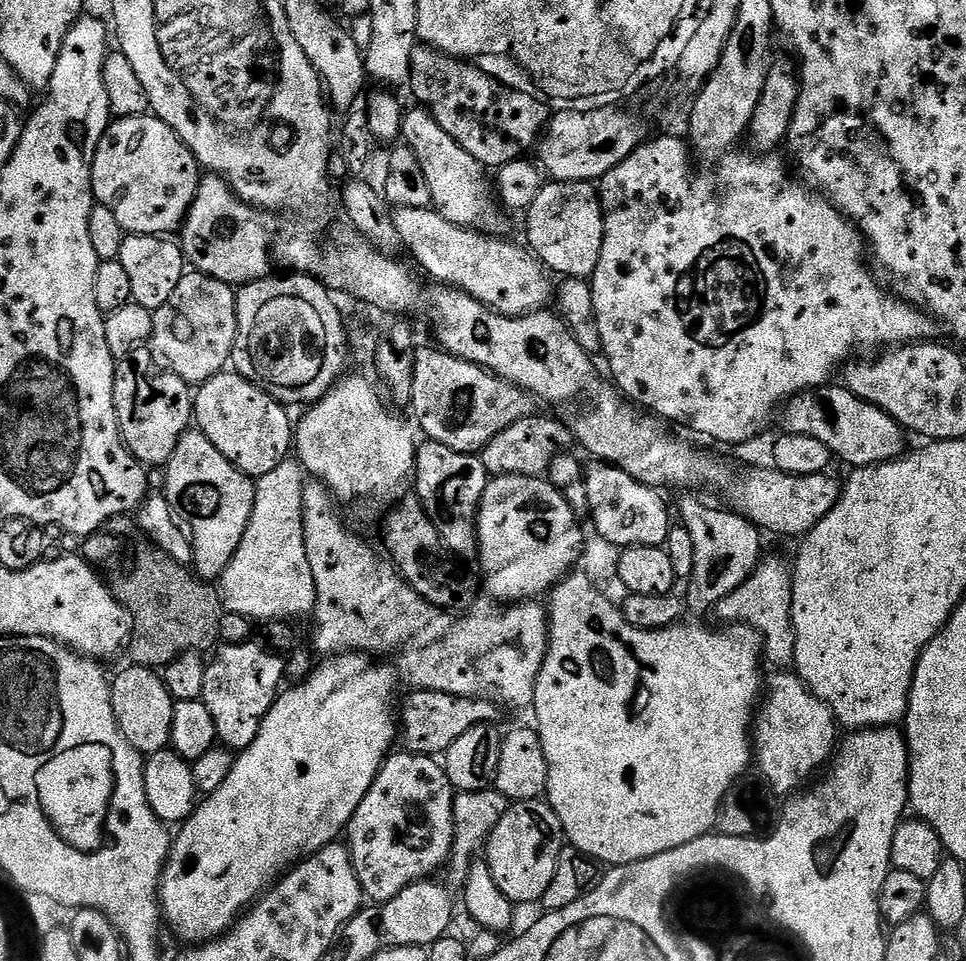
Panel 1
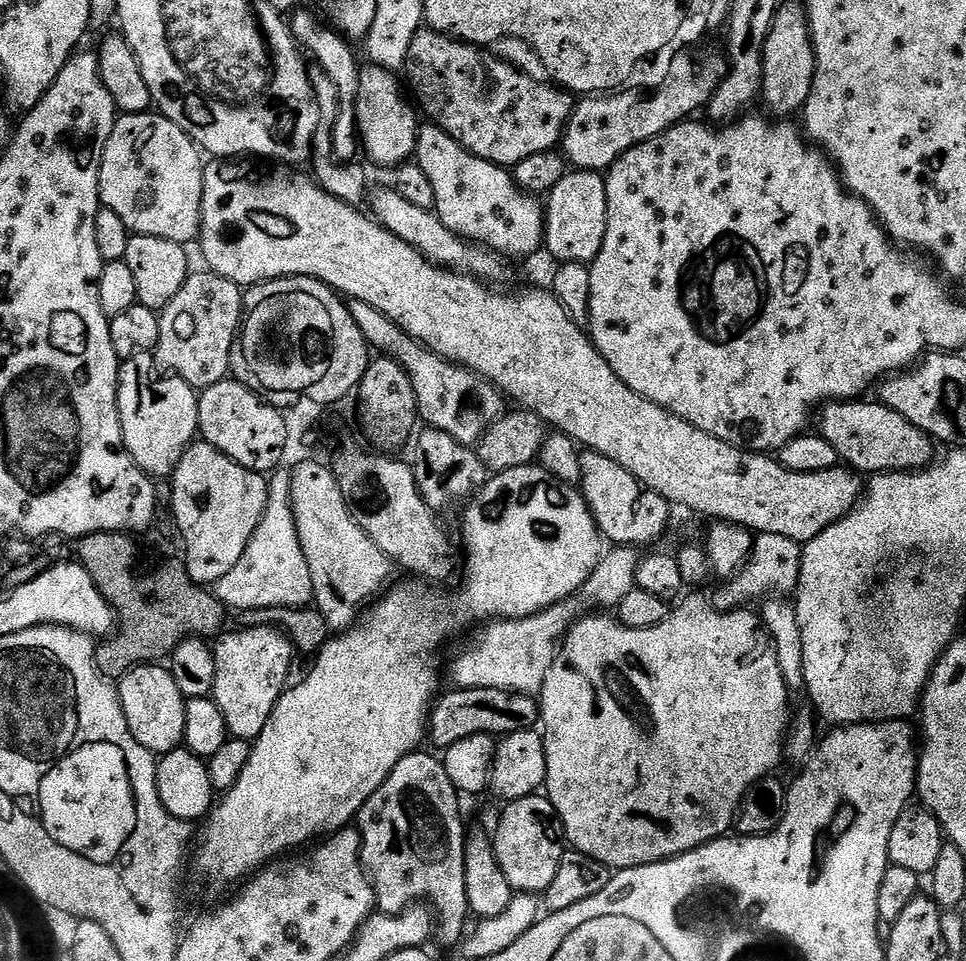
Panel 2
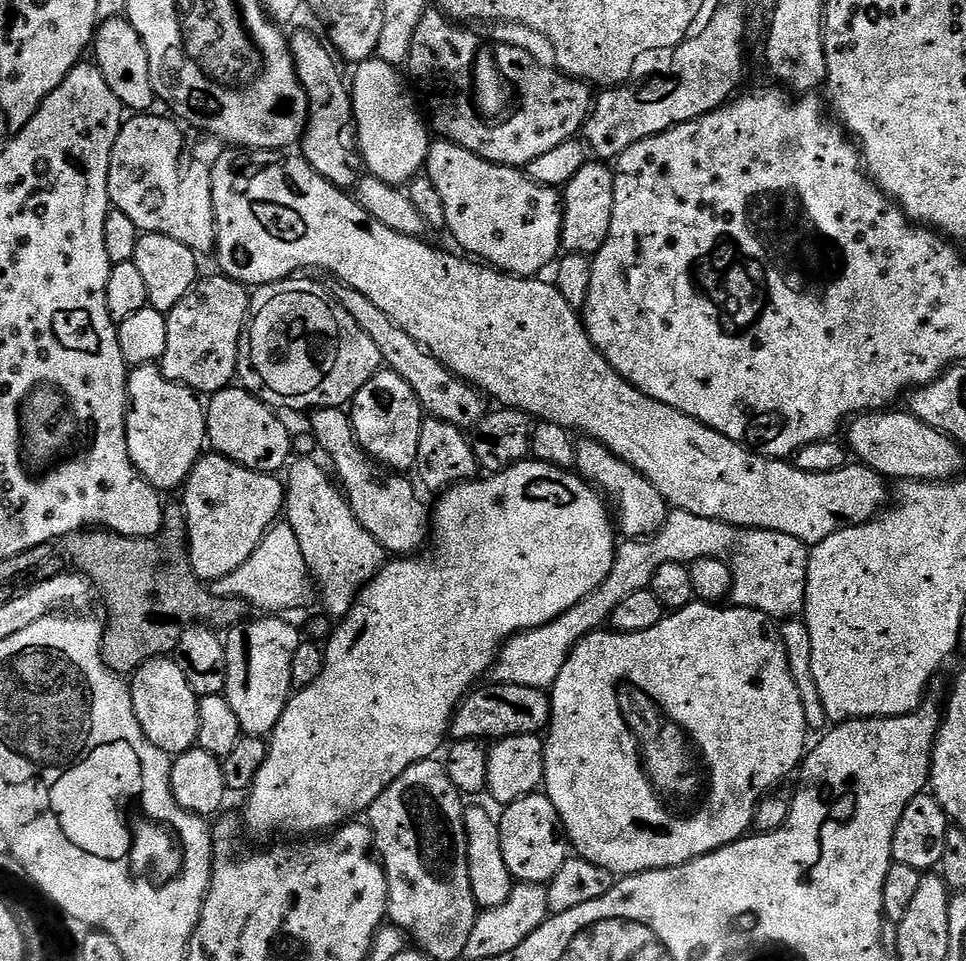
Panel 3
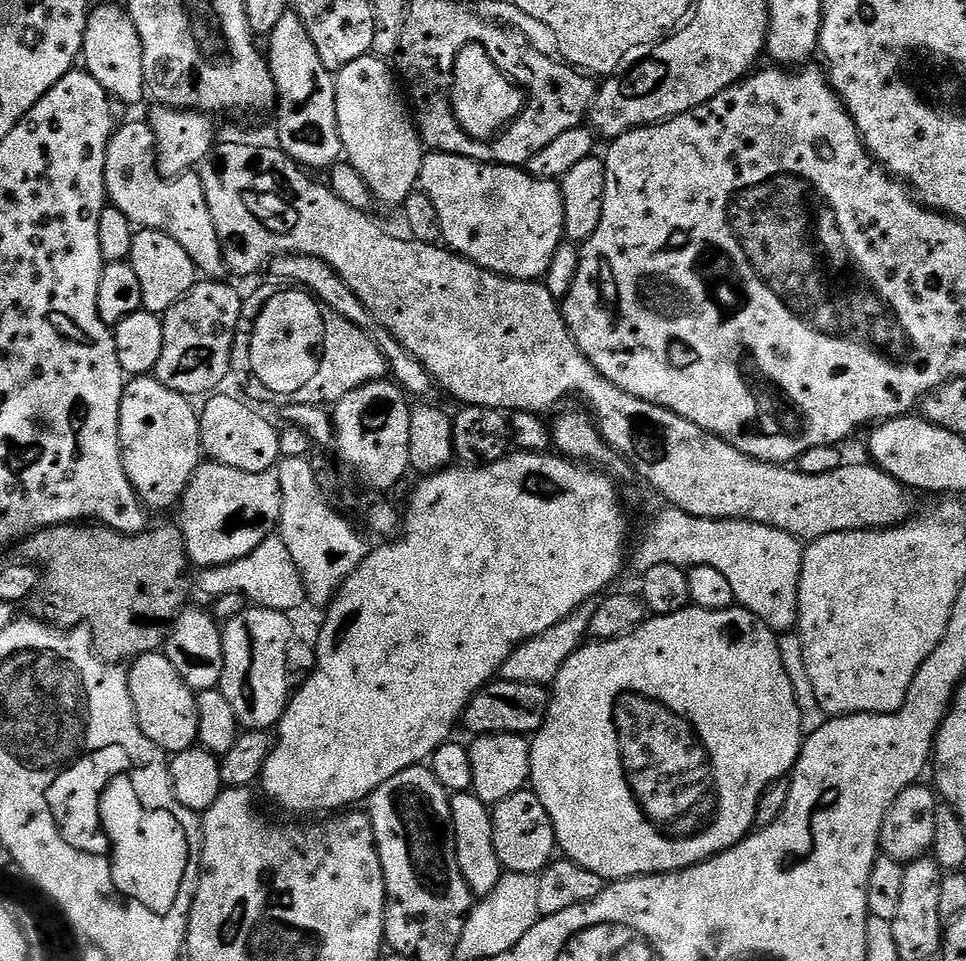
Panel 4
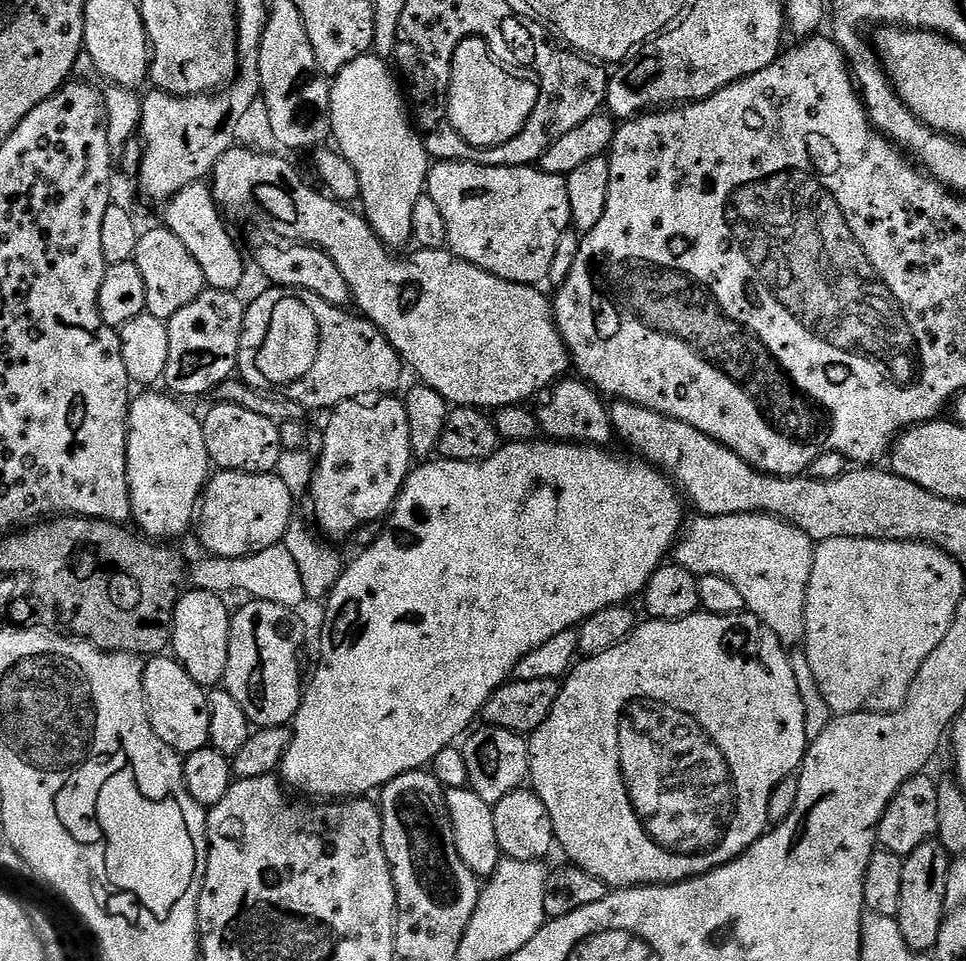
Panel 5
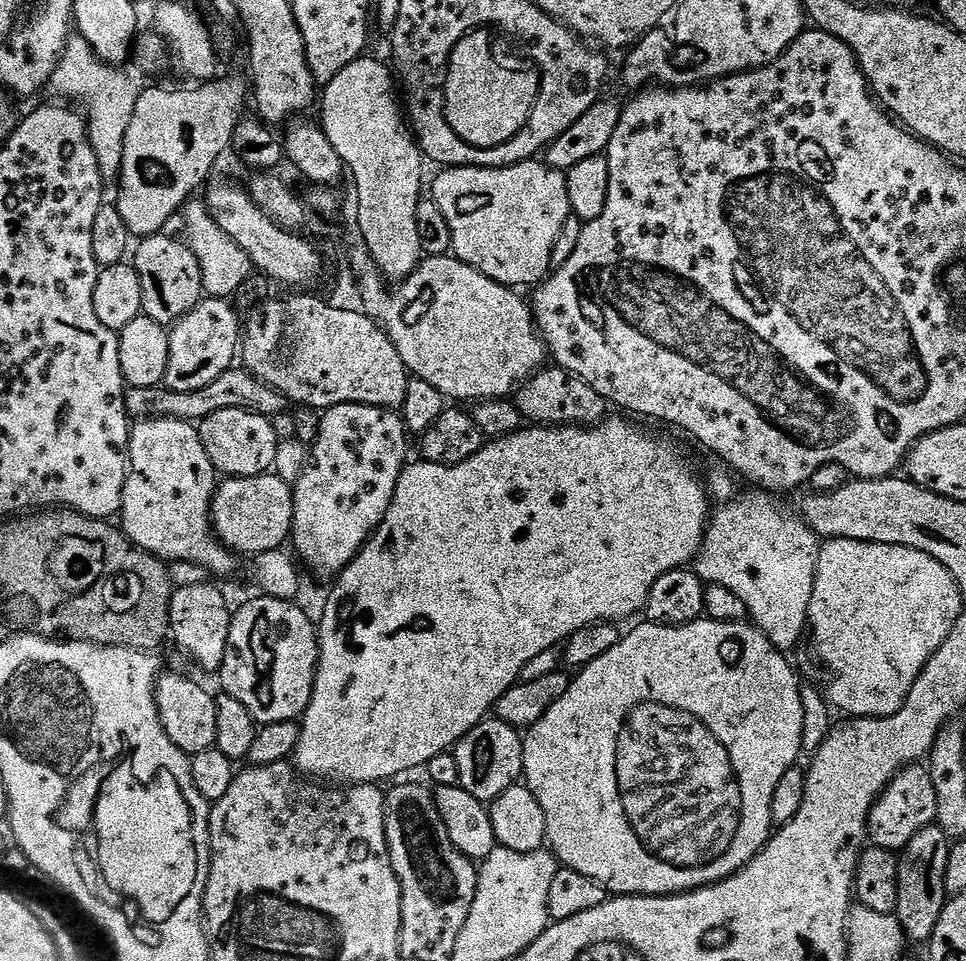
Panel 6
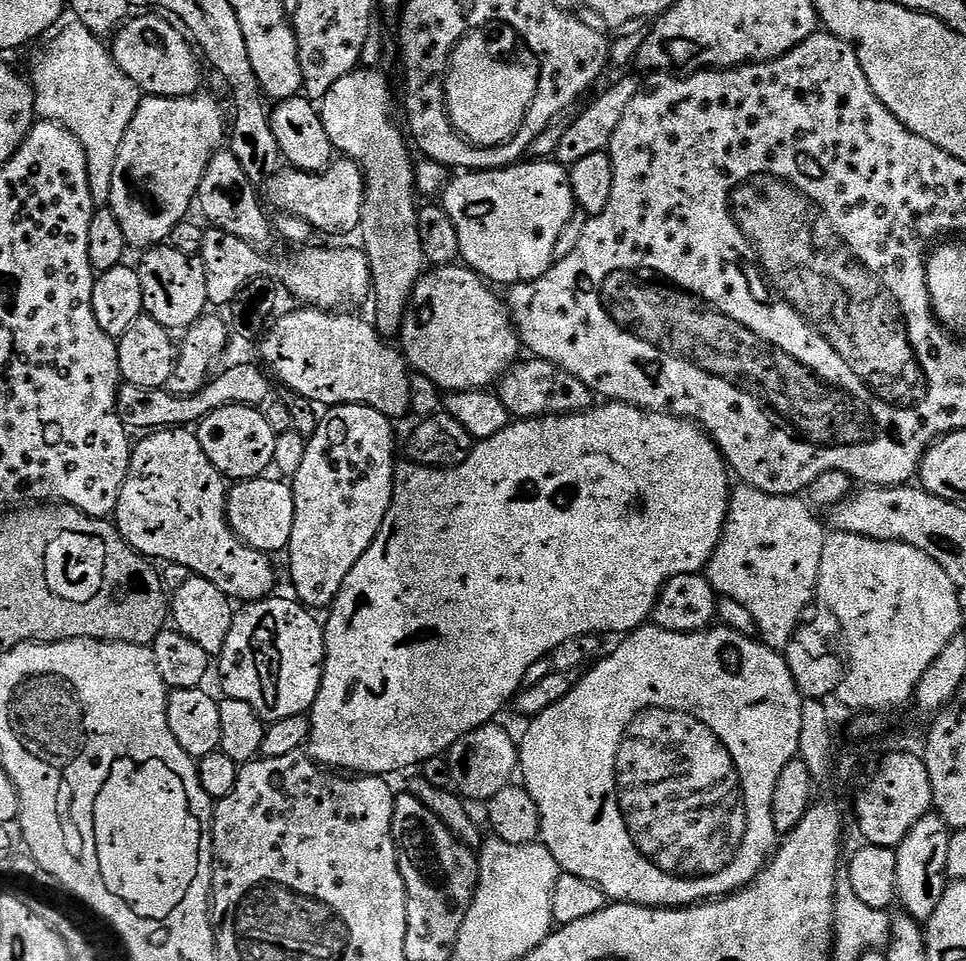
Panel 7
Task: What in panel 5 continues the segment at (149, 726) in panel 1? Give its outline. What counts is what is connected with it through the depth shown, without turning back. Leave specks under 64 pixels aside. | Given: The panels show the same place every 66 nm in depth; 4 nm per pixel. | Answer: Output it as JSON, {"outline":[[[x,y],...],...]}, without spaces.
{"outline":[[[157,654],[151,657],[144,666],[142,690],[150,726],[166,746],[181,754],[209,747],[208,692],[198,682],[194,682],[190,674],[186,674],[184,667],[175,658],[168,654]]]}

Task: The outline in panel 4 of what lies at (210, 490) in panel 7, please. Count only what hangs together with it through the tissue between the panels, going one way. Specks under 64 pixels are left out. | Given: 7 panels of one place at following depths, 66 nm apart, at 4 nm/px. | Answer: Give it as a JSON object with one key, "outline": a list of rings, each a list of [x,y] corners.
{"outline":[[[152,374],[132,378],[125,383],[124,393],[122,394],[122,406],[120,407],[120,451],[124,454],[124,469],[126,470],[126,474],[130,478],[136,495],[139,496],[140,503],[144,505],[145,509],[152,511],[153,508],[156,512],[164,512],[167,508],[175,509],[183,497],[186,486],[192,481],[192,475],[196,473],[197,468],[199,468],[202,463],[200,418],[197,409],[192,409],[192,404],[193,401],[189,399],[189,397],[178,394],[166,386],[162,386],[162,382],[157,380],[155,375]]]}

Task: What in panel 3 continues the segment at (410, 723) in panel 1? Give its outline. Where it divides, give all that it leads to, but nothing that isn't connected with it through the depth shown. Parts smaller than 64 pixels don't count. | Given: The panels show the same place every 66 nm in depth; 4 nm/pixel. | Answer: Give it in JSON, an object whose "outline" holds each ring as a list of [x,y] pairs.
{"outline":[[[489,683],[489,688],[476,686],[468,695],[456,705],[450,717],[450,736],[453,741],[470,740],[484,742],[489,736],[489,741],[505,740],[508,736],[531,736],[540,734],[548,727],[549,697],[539,688],[530,686],[514,686],[513,684]]]}

